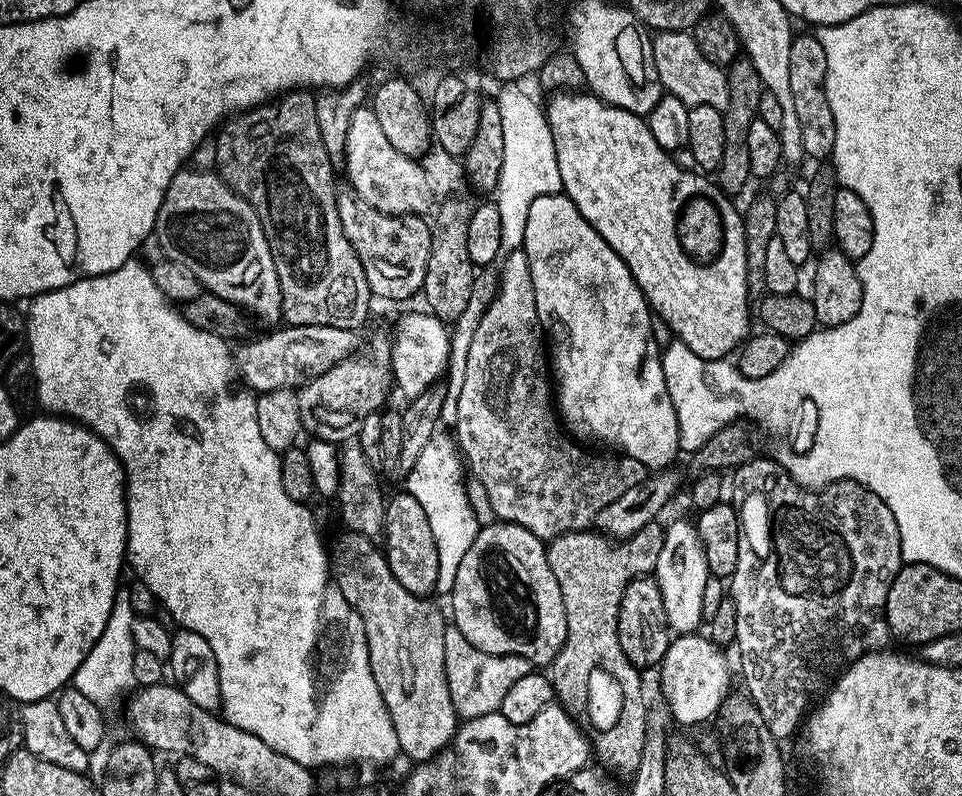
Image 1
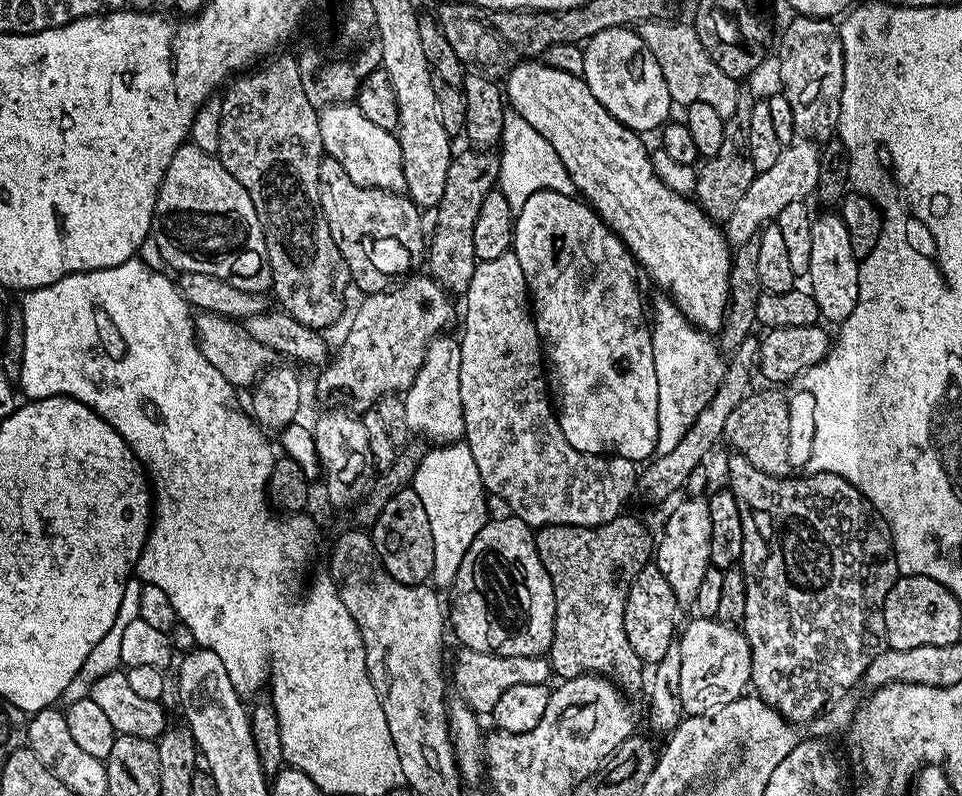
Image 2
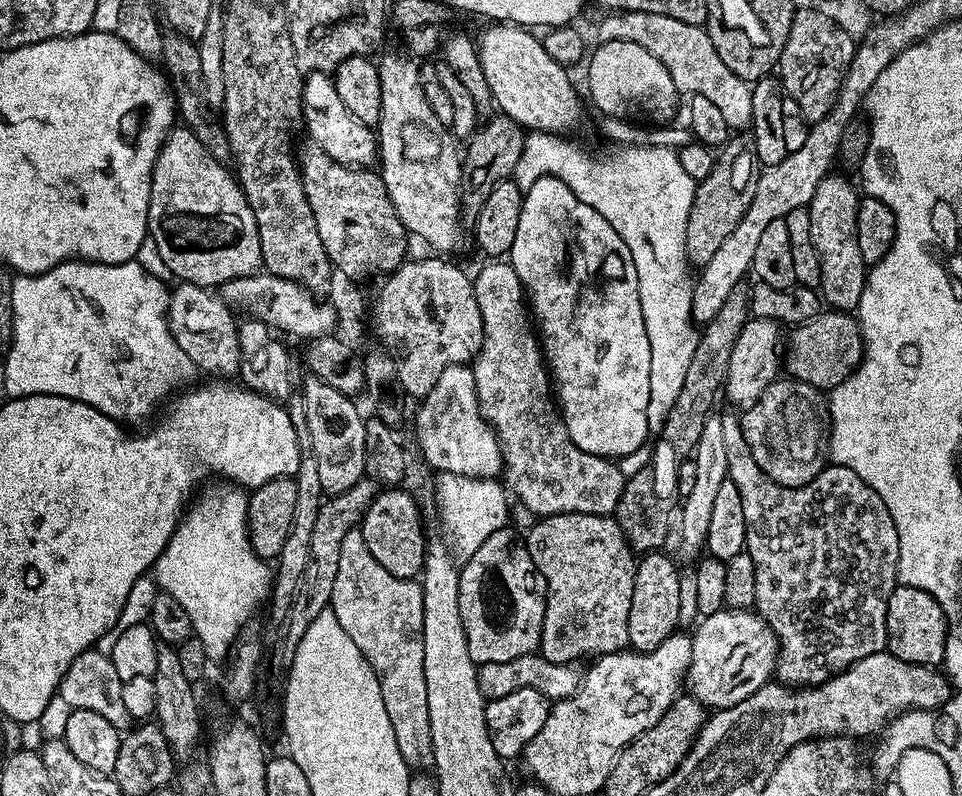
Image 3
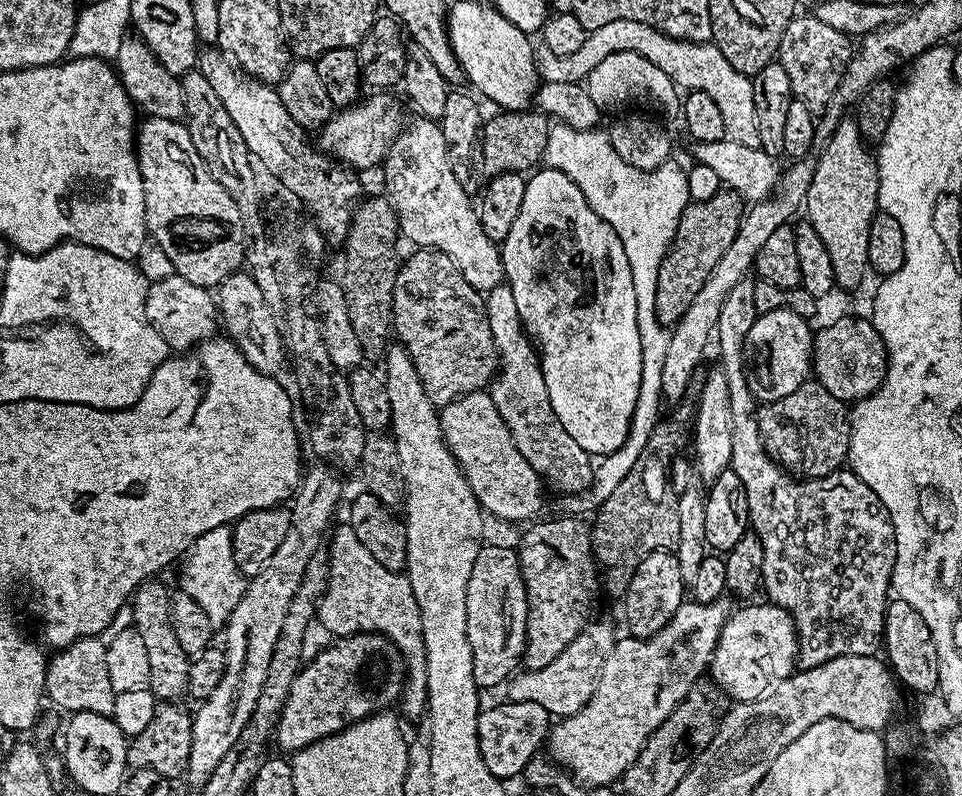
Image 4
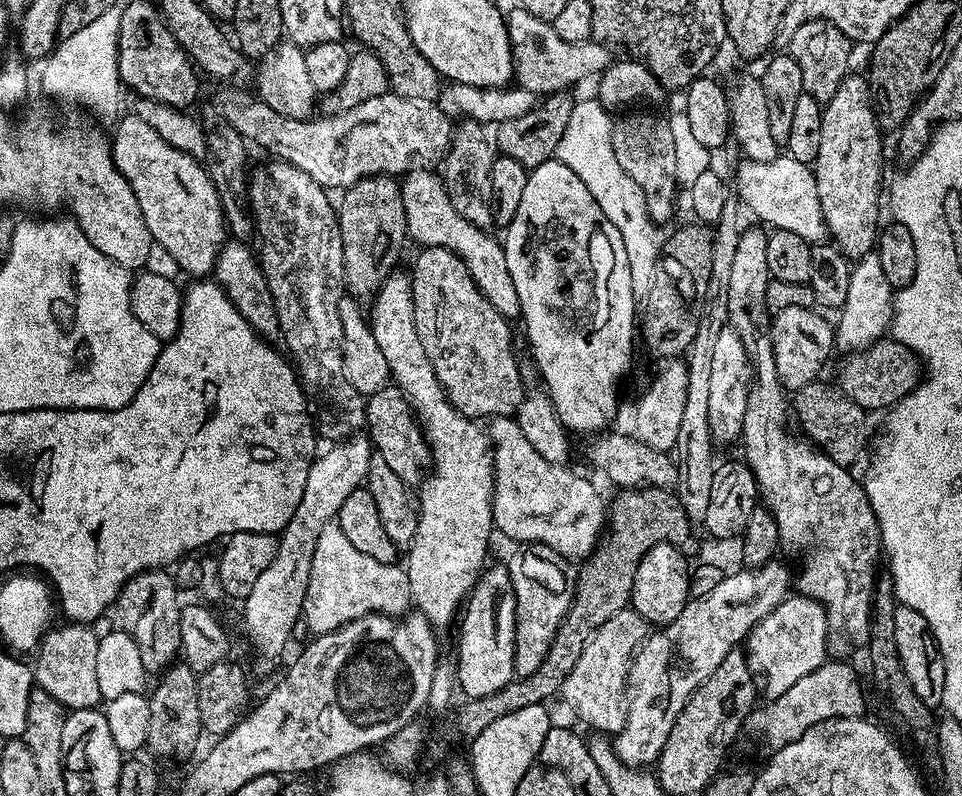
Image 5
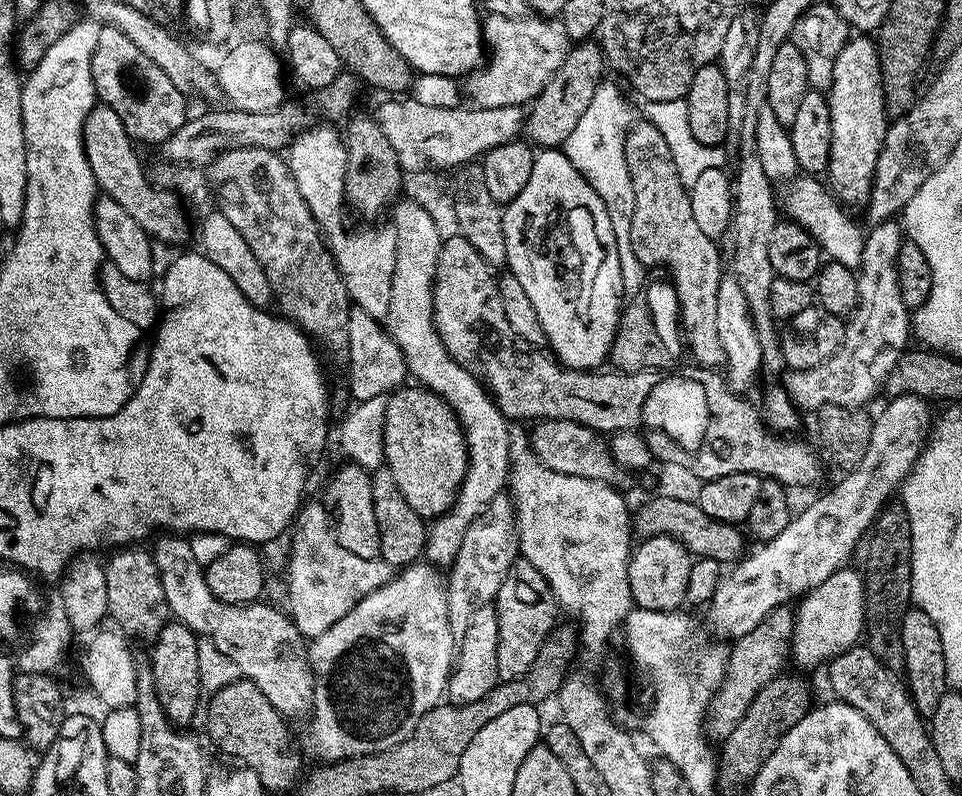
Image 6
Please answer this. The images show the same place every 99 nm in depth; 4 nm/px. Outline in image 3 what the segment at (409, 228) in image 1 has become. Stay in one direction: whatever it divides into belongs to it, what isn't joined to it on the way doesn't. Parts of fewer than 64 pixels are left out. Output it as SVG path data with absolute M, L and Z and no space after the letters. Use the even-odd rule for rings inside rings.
M305 144L305 148L298 152L300 177L329 265L337 273L355 278L370 276L374 272L395 272L406 259L404 251L408 248L410 236L390 202L379 171L339 164L317 144Z

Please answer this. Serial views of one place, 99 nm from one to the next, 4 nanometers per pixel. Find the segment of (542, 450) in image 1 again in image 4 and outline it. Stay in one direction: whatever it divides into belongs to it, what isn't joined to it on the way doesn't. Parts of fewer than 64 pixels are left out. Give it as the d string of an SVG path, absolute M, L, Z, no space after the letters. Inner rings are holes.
M505 282L490 290L484 301L490 318L490 334L494 334L494 346L500 359L500 367L490 385L492 401L502 414L502 422L514 438L514 446L522 453L522 458L534 466L541 480L556 492L581 494L592 486L594 460L570 434L566 434L554 406L550 406L550 394L546 390L546 378L542 378L540 354L532 343L532 337L524 328L514 303L514 290Z

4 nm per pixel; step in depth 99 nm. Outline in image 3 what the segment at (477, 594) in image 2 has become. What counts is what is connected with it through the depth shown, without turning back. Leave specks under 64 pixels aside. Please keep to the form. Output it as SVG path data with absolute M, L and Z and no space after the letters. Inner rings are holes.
M508 526L490 534L460 568L458 610L466 630L470 658L478 666L530 656L540 646L548 587L544 575L530 558L527 543L518 537Z

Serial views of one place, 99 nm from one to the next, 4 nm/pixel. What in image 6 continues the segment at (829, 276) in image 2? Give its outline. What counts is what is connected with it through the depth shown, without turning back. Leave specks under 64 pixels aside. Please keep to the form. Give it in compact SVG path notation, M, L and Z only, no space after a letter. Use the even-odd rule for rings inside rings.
M856 34L844 43L834 62L832 84L826 89L830 106L830 162L826 180L829 180L832 195L844 206L867 205L878 154L890 123L888 111L884 109L878 44L870 39L867 35Z

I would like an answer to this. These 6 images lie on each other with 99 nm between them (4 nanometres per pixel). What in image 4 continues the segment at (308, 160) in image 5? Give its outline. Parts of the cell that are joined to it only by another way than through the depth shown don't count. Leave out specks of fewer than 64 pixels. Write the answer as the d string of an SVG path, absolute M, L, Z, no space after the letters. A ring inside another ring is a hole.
M390 94L372 95L376 96L370 97L369 100L361 99L351 108L337 111L318 134L320 136L319 143L317 142L319 149L352 170L372 168L375 164L377 167L388 155L392 143L396 141L406 124L404 112L394 97L386 96Z

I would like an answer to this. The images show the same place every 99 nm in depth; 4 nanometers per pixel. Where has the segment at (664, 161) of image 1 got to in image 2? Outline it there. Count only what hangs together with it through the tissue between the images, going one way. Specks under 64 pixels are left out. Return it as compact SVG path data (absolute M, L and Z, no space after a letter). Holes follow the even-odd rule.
M526 59L523 63L513 66L512 71L506 77L506 83L508 83L508 88L506 84L506 100L511 111L516 112L522 118L526 118L526 122L530 122L530 126L534 126L534 130L538 130L538 134L542 134L542 138L546 138L546 142L550 142L550 146L554 146L554 154L558 154L558 158L562 158L562 166L566 166L566 174L570 174L577 193L583 197L588 207L604 221L604 225L628 247L628 251L631 252L632 258L637 265L643 271L644 268L648 271L648 276L654 283L668 288L664 290L666 290L672 303L676 304L680 308L680 313L688 320L691 320L701 332L707 334L719 333L720 329L724 327L724 316L728 313L728 279L732 269L733 254L733 249L725 236L725 229L717 221L710 219L702 211L695 199L689 198L683 192L675 192L674 189L662 182L662 178L656 172L655 166L652 165L650 148L647 148L640 141L643 140L641 133L635 132L632 128L628 128L622 122L615 120L606 110L606 106L602 106L602 102L598 102L598 98L594 98L590 86L583 76L566 74L566 70L554 70L550 66L543 64L539 59Z

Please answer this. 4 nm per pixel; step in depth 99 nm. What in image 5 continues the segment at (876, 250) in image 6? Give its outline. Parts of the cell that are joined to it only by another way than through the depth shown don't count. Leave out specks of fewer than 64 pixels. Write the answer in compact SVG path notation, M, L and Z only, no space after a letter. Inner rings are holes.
M875 250L867 252L863 258L852 264L850 287L846 302L838 310L840 324L834 328L834 344L844 354L859 353L867 350L873 343L885 335L892 327L892 301L894 289L886 282L886 273L882 270L882 261Z

